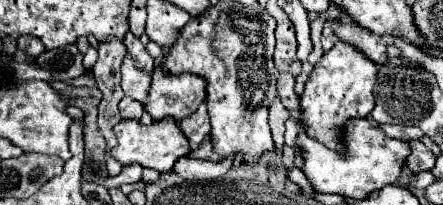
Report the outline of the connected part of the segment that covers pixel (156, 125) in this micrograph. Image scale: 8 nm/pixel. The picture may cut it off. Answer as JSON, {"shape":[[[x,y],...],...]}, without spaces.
{"shape":[[[162,118],[160,122],[152,122],[150,126],[144,126],[138,120],[120,120],[114,126],[114,136],[116,136],[118,144],[108,150],[108,156],[118,160],[122,166],[140,164],[142,168],[170,172],[174,162],[190,152],[186,136],[180,132],[178,122],[172,118]]]}

